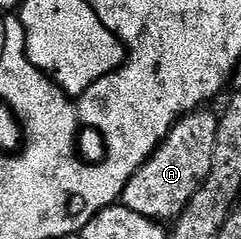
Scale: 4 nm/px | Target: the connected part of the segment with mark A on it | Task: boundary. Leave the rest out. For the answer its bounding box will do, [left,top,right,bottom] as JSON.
[119,109,219,221]

